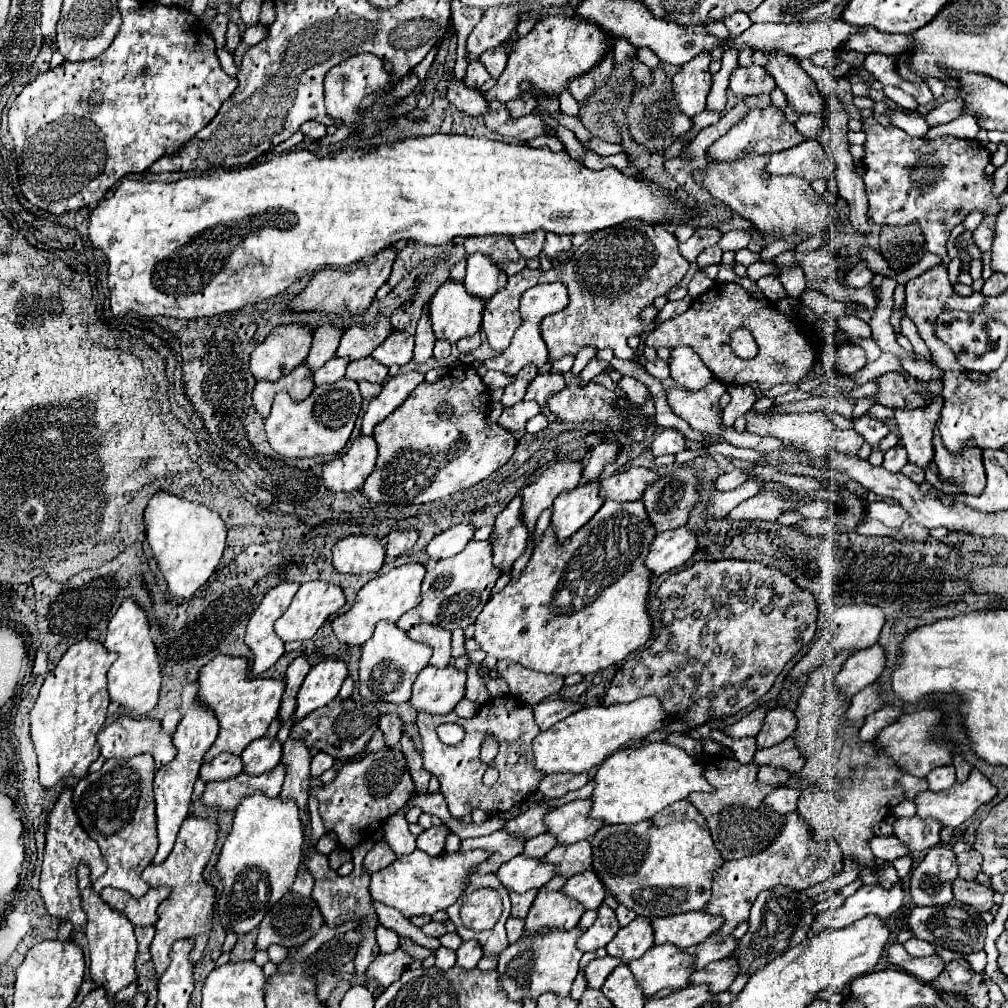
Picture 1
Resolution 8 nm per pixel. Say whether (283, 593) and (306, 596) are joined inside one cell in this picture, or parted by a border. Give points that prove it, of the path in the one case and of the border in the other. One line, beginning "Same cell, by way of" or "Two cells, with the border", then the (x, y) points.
Two cells, with the border (285, 643), (276, 634), (274, 624), (286, 612), (301, 585)

